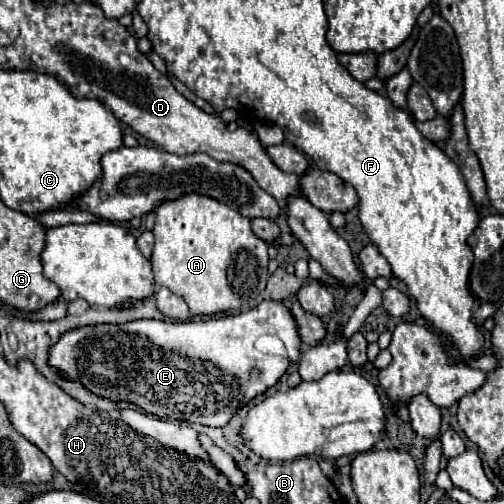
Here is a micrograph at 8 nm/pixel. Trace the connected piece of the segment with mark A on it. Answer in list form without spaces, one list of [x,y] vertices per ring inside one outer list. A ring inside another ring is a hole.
[[[184,195],[176,201],[166,201],[156,207],[152,273],[154,281],[172,293],[180,295],[192,315],[214,315],[230,309],[242,309],[244,303],[258,297],[268,281],[268,255],[266,243],[250,229],[250,219],[236,215],[228,205],[202,195]]]

